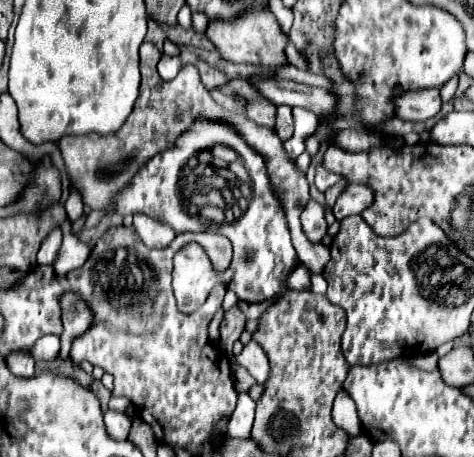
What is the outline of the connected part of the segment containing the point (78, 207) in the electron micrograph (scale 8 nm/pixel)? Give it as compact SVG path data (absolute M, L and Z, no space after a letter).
M70 193L70 197L68 197L64 207L66 207L66 215L68 215L70 223L74 223L78 217L82 217L84 205L82 205L82 197L78 193Z

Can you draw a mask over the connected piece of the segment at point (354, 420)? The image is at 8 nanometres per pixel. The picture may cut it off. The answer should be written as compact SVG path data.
M340 391L340 393L336 395L332 417L334 417L334 423L336 423L340 429L348 431L349 435L358 435L362 431L356 405L354 405L354 401L348 397L346 391Z

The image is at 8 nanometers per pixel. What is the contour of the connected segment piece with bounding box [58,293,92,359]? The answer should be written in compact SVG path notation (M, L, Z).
M66 293L62 297L62 323L64 323L64 333L62 333L62 343L60 343L60 359L68 359L68 351L72 345L72 339L82 335L90 325L92 325L92 311L86 307L86 303L74 295Z

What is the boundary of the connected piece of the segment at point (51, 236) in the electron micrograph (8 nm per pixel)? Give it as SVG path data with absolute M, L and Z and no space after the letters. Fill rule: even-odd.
M60 227L58 229L52 229L48 233L48 237L44 239L44 243L40 245L40 251L38 251L38 263L40 265L52 265L54 259L56 259L56 253L60 249L60 243L62 243L62 231Z

